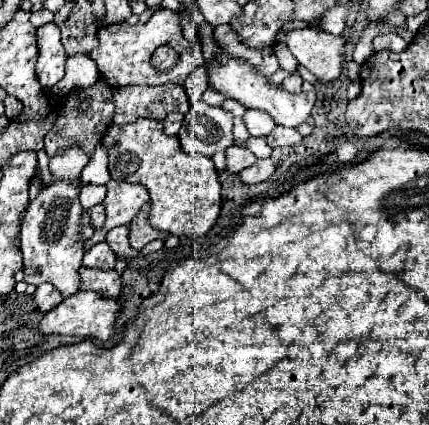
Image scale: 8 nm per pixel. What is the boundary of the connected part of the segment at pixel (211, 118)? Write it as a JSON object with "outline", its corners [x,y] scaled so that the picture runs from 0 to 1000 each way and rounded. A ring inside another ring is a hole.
{"outline":[[[473,235],[445,245],[413,315],[422,348],[441,362],[497,367],[538,344],[543,329],[543,268],[478,245]]]}

